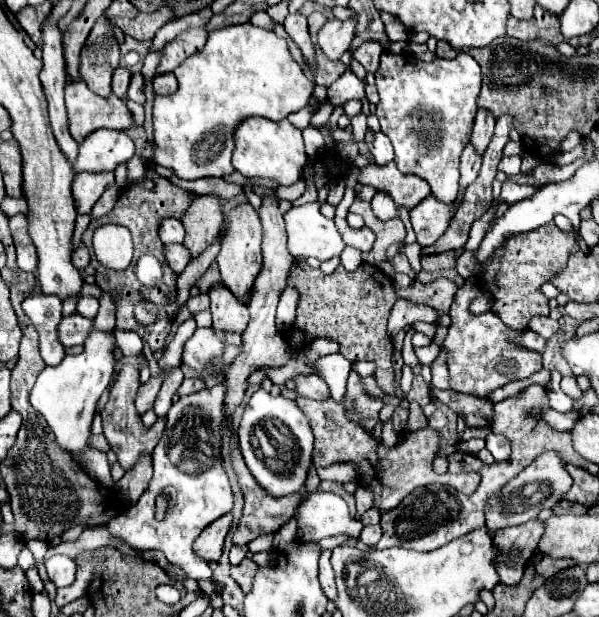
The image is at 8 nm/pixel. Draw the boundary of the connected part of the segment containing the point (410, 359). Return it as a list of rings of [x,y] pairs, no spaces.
[[[407,332],[407,336],[405,336],[405,342],[403,342],[403,360],[405,360],[405,364],[415,366],[417,364],[417,356],[413,352],[413,346],[411,346],[411,336],[413,336],[413,332]]]

